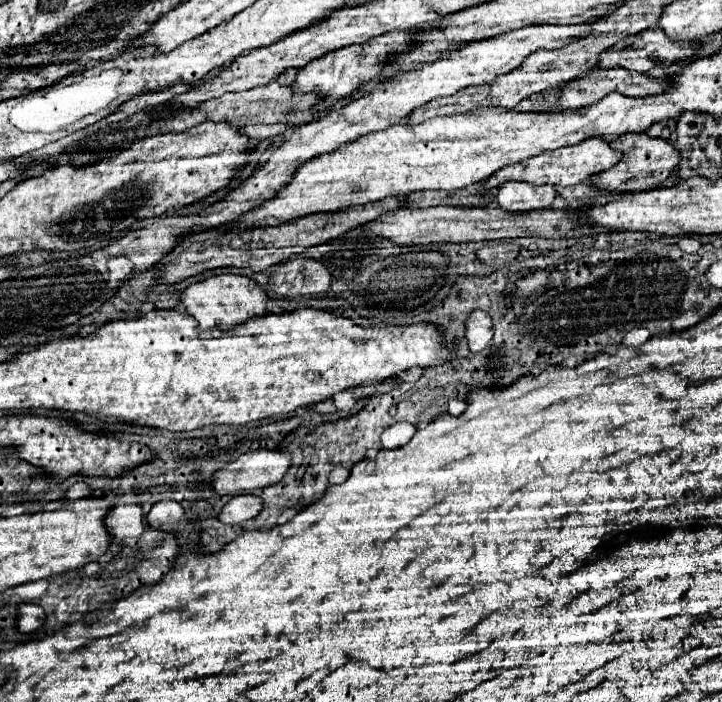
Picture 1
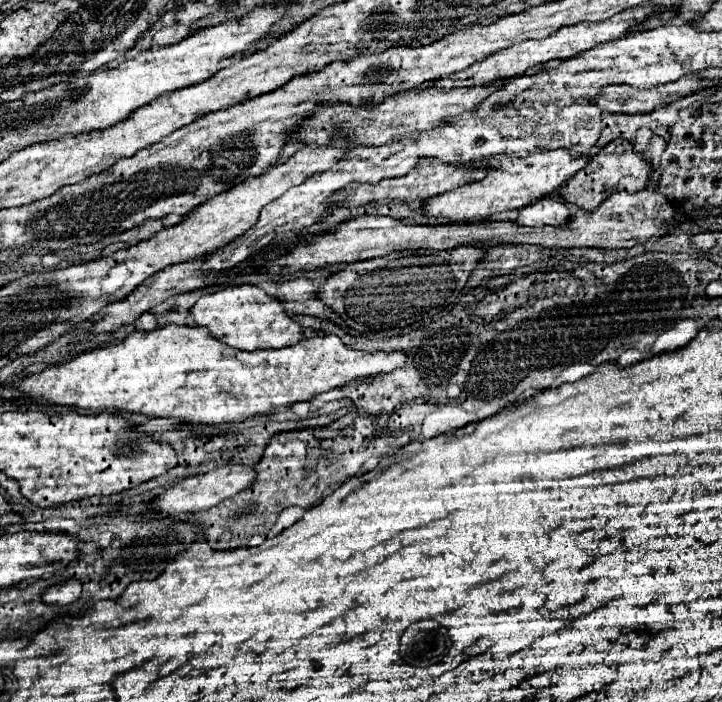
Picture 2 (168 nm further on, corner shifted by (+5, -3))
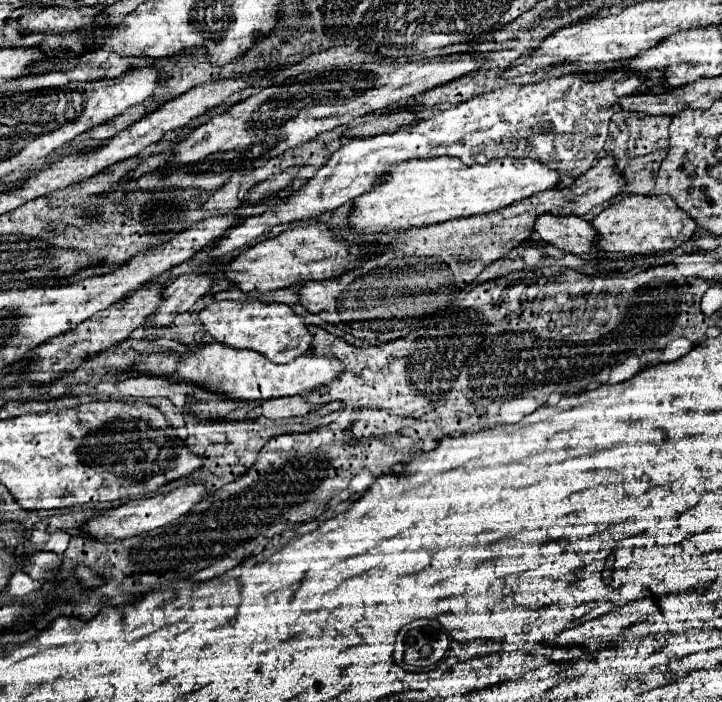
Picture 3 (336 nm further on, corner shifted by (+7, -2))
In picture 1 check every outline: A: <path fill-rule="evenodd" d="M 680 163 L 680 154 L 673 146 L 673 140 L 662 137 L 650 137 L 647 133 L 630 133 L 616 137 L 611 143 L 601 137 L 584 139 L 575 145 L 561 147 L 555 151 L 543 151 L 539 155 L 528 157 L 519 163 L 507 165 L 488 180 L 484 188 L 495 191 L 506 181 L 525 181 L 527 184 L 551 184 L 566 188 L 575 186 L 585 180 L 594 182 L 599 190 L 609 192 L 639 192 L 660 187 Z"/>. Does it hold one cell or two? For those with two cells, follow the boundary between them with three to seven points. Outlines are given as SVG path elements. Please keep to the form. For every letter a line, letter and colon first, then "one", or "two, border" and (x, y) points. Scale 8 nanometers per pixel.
A: two, border (610, 143), (621, 154), (619, 160), (614, 165), (602, 172), (598, 172), (589, 179)

